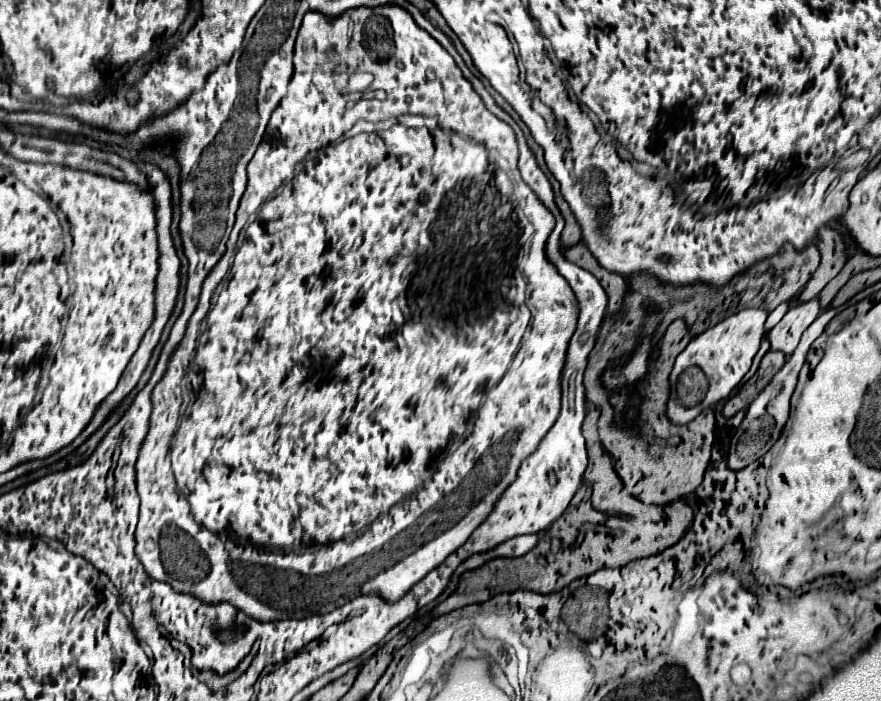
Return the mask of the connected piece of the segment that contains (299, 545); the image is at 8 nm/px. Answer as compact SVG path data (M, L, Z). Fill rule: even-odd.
M380 6L380 8L356 8L356 10L348 10L348 12L346 12L346 14L342 14L342 16L340 16L340 18L324 18L324 16L322 16L322 14L316 14L316 12L312 12L312 14L306 14L306 16L304 16L304 20L302 20L302 28L300 28L300 32L298 32L298 38L296 38L296 48L294 48L294 52L293 52L293 64L294 64L294 73L293 73L293 76L292 76L292 78L291 78L291 80L290 80L290 82L289 82L289 84L288 84L288 87L287 87L287 89L288 89L288 90L287 90L287 93L286 93L286 96L284 96L284 100L282 100L282 102L280 102L280 106L278 106L278 108L276 108L276 110L274 110L274 114L272 114L272 120L270 120L270 132L268 132L268 134L266 134L266 136L264 136L264 140L262 140L262 144L260 144L260 146L258 146L258 150L256 150L256 156L254 156L254 158L252 158L252 162L250 162L250 164L248 164L248 190L246 190L246 192L244 192L244 198L241 198L241 200L240 200L240 204L239 204L239 208L238 208L238 210L237 210L237 212L236 212L236 221L235 221L235 224L234 224L234 226L233 226L233 228L232 228L232 231L231 231L231 234L230 234L230 236L229 236L229 239L228 239L228 242L227 242L227 244L226 244L226 251L225 251L225 253L224 253L224 255L223 255L223 256L222 256L222 258L221 258L221 259L220 259L220 260L219 260L219 262L218 262L218 263L217 263L217 264L216 264L216 268L214 268L214 270L212 270L212 274L210 274L210 276L208 276L208 278L206 278L206 280L204 280L204 286L202 286L202 296L200 296L200 306L198 306L198 308L196 308L196 312L194 312L194 314L192 314L192 318L190 318L190 322L188 322L188 330L186 330L186 336L184 336L184 342L182 342L182 344L180 344L180 346L178 346L178 350L176 350L176 354L174 354L174 356L172 356L172 362L170 362L170 364L168 364L168 374L164 374L164 378L162 378L162 380L160 380L160 382L158 382L158 386L156 386L156 394L152 394L152 398L156 398L156 410L152 410L152 422L150 422L150 430L148 430L148 438L146 438L146 440L144 440L144 450L140 450L140 458L138 458L138 464L136 464L136 470L138 470L138 474L136 474L136 482L138 482L138 496L140 496L140 520L138 520L138 528L136 528L136 556L138 556L138 558L140 558L140 562L142 562L142 564L144 564L144 568L146 568L146 572L148 572L148 576L152 576L152 578L154 578L154 580L162 580L162 582L166 582L166 584L170 584L170 586L172 586L172 588L174 588L174 590L176 590L176 592L184 592L184 594L186 594L186 592L188 592L188 594L196 594L196 596L198 596L198 598L202 598L202 600L204 600L204 602L230 602L230 604L234 604L234 606L236 606L236 608L238 608L238 610L244 610L244 612L246 612L246 614L248 614L248 616L252 616L252 618L256 618L256 620L260 620L260 622L268 622L268 620L280 620L280 618L302 618L302 616L304 616L304 614L306 614L306 616L308 616L308 614L326 614L326 612L332 612L332 610L334 610L334 608L336 608L336 606L340 606L340 604L342 604L342 602L348 602L348 600L350 600L350 598L356 598L356 596L360 596L360 594L368 594L368 592L372 592L372 590L378 590L378 592L382 592L382 596L384 596L384 598L392 598L392 600L396 600L396 598L400 598L400 594L406 594L406 592L408 592L408 590L410 590L410 588L412 588L412 586L414 586L414 584L416 584L416 582L420 582L420 580L422 580L422 578L424 578L424 576L426 576L426 574L428 574L428 572L432 572L432 570L434 570L434 568L436 568L436 566L438 566L438 564L442 564L442 562L444 562L444 558L446 558L446 556L448 556L448 554L452 554L452 552L454 552L454 550L458 550L458 548L460 548L460 546L462 546L462 542L466 542L466 540L468 540L468 534L472 534L472 530L474 530L474 528L476 528L476 526L478 526L478 524L480 524L480 522L484 522L484 518L486 518L486 516L488 516L488 510L490 510L490 508L492 508L492 506L494 506L494 504L496 504L496 498L498 498L498 496L500 496L500 494L502 494L502 490L504 490L504 486L508 486L508 482L512 482L512 478L516 478L516 470L518 470L518 466L520 466L520 462L522 462L522 460L524 460L524 458L526 458L526 456L528 456L528 454L532 454L532 450L536 450L536 446L538 446L538 444L540 444L540 440L542 440L542 438L544 438L544 434L546 434L546 432L548 432L548 428L550 428L550 426L552 426L552 422L556 422L556 414L558 414L558 412L560 412L560 368L562 368L562 366L564 366L564 350L568 350L568 338L572 338L572 330L576 330L576 298L572 298L572 290L570 290L570 286L568 286L568 284L566 284L566 282L564 282L564 280L560 280L560 274L558 274L558 272L556 272L556 268L554 268L554 266L552 266L552 264L550 264L550 262L548 262L548 258L544 258L544 254L540 254L540 246L536 246L536 240L534 240L534 234L536 234L536 230L538 230L538 228L542 228L542 226L550 226L550 224L554 224L554 218L552 218L552 214L550 214L550 210L548 210L548 208L546 208L546 206L544 206L544 204L542 204L542 202L540 202L540 200L538 200L538 196L536 196L536 194L534 194L534 192L532 192L532 190L530 190L530 188L528 188L528 186L526 186L526 184L524 184L524 180L522 180L522 178L520 178L520 170L518 170L518 166L517 166L517 164L518 164L518 157L519 157L519 151L518 151L518 145L517 145L517 141L516 141L516 136L514 136L514 132L512 132L512 128L510 128L510 126L508 126L508 124L506 124L506 122L500 122L500 120L498 120L498 118L496 118L496 116L492 116L492 114L490 114L490 112L488 112L488 110L486 110L486 106L484 106L484 102L482 102L482 100L480 100L480 96L478 96L478 94L476 94L476 92L474 92L474 90L472 90L472 84L470 84L470 82L468 82L468 80L466 80L466 78L464 78L464 76L462 76L462 70L460 70L460 68L458 68L458 66L456 66L456 62L454 62L454 58L452 58L452 56L450 56L450 54L448 54L448 52L446 52L446 50L444 50L444 48L442 48L442 46L440 46L440 44L438 44L438 42L436 42L436 40L434 40L434 38L432 38L432 37L431 37L431 36L430 36L430 34L428 34L428 33L427 33L427 32L426 32L426 31L425 31L425 30L420 30L420 28L418 28L418 26L416 26L416 24L414 24L414 20L412 20L412 16L410 16L410 14L408 14L408 12L406 12L406 10L400 10L400 8L398 8L398 6ZM354 72L370 72L370 74L372 74L372 76L376 76L376 80L374 80L374 86L368 86L368 90L384 90L384 92L386 92L386 94L388 94L388 98L392 98L392 106L396 106L396 114L400 114L400 116L402 116L402 114L418 114L418 116L438 116L438 126L440 126L440 128L442 128L442 130L440 130L440 128L436 128L436 130L434 130L434 132L432 132L432 134L430 134L430 132L428 132L428 130L426 130L426 132L420 132L420 130L412 130L412 128L408 128L408 127L406 127L406 126L404 126L404 125L400 125L400 124L396 124L396 125L394 125L394 126L392 126L392 127L391 127L391 128L389 128L389 129L387 129L387 130L385 130L385 131L384 131L384 132L380 132L380 134L358 134L358 136L352 136L352 138L348 138L348 140L344 140L344 142L340 142L340 146L334 146L334 144L332 144L332 142L336 142L336 140L338 140L338 138L340 138L340 137L341 137L341 136L342 136L342 135L344 135L344 132L348 132L348 130L350 130L350 128L352 128L352 126L354 126L354 122L352 122L352 108L348 108L348 102L352 102L352 92L350 92L350 90L348 90L348 78L350 78L350 74L354 74ZM516 202L520 202L520 206L524 206L524 214L528 214L528 222L530 222L530 224L532 224L532 228L534 228L534 232L532 232L532 238L530 238L530 244L528 244L528 248L532 248L532 240L534 240L534 250L530 250L530 254L526 254L526 250L524 250L524 258L522 258L522 274L520 274L520 250L522 250L522 232L524 232L524 230L522 230L522 228L520 228L520 218L518 218L518 214L516 214L516 212L514 212L514 206L516 206ZM242 230L244 230L244 246L240 246L240 248L238 248L238 252L236 252L236 250L234 250L234 249L235 249L235 246L236 246L236 244L237 244L237 241L238 241L238 239L239 239L239 236L240 236L240 234L241 234L241 232L242 232ZM229 270L230 270L230 276L228 276L228 282L222 282L222 284L220 284L220 282L221 282L221 280L222 280L222 279L223 279L223 277L225 277L225 275L226 275L226 274L227 274L227 273L228 273L228 272L229 272ZM280 286L288 286L288 290L292 290L292 288L294 288L294 286L296 286L296 290L292 290L292 298L278 298L278 296L280 296L280 290L282 290L282 288L280 288ZM216 287L218 287L218 296L216 296L216 300L214 300L214 304L212 304L212 308L210 308L210 300L212 300L212 297L213 297L213 294L214 294L214 293L215 293L215 291L216 291L216 289L217 289L217 288L216 288ZM528 308L530 308L530 320L532 320L532 321L531 321L531 327L530 327L530 329L529 329L529 330L526 330L526 322L524 322L524 320L518 320L518 314L520 314L520 312L524 312L524 310L528 310ZM206 312L208 312L208 316L206 316L206 330L204 330L204 332L202 332L202 336L200 336L200 344L198 344L198 352L196 352L196 348L197 348L197 340L198 340L198 337L199 337L199 335L200 335L200 332L199 332L199 330L200 330L200 322L202 322L202 320L204 320L204 314L206 314ZM185 374L186 374L186 388L188 388L188 400L186 400L186 402L184 402L184 412L182 412L182 416L180 416L180 426L178 426L178 414L180 414L180 412L179 412L179 411L180 411L180 407L181 407L181 404L182 404L182 401L183 401L183 389L182 389L182 383L183 383L183 378L184 378L184 376L185 376ZM452 446L460 446L460 447L459 447L459 448L458 448L458 449L457 449L457 450L456 450L456 451L454 451L454 452L453 452L453 453L452 453L452 454L449 454L449 455L447 455L447 456L446 456L446 454L448 454L448 450L452 450ZM162 530L168 530L168 534L170 534L170 538L172 538L172 540L170 540L170 544L162 544L162 542L160 542L160 532L162 532ZM206 566L210 566L210 572L208 572L208 574L206 574L206 578L202 578L202 580L198 580L198 582L184 582L184 578L190 578L190 576L198 576L198 574L200 574L200 572L202 572L202 570L204 570L204 568L206 568ZM314 576L322 576L322 590L300 590L300 586L302 586L302 584L304 584L304 578L314 578Z

